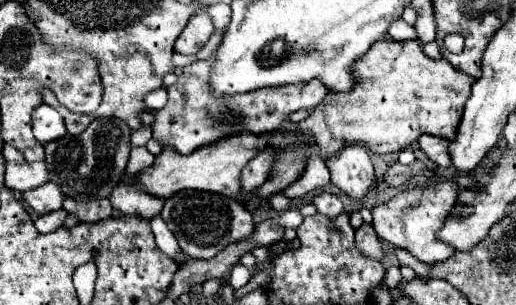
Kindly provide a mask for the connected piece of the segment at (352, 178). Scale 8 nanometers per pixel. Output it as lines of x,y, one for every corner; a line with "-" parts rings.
346,145
326,165
332,173
332,183
354,201
354,209
358,211
376,179
368,151
362,145

